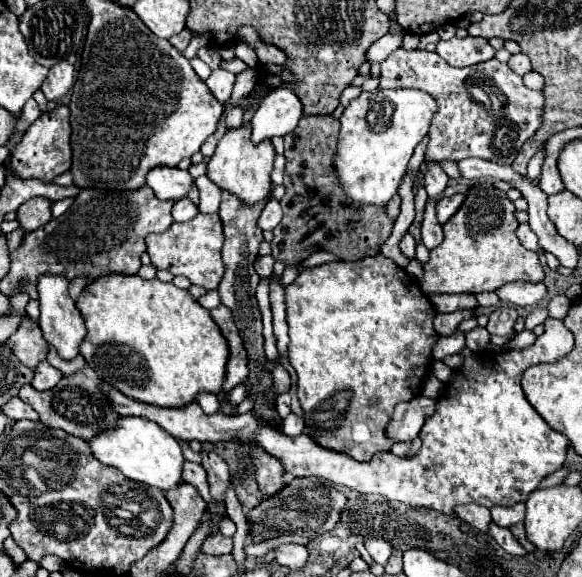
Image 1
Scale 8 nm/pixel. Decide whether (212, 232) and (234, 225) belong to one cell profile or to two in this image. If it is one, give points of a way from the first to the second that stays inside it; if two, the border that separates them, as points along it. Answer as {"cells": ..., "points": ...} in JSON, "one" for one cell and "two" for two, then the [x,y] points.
{"cells":"two","points":[[218,213],[221,221],[223,221],[225,233],[225,243],[223,243],[223,250],[221,251],[225,270]]}

